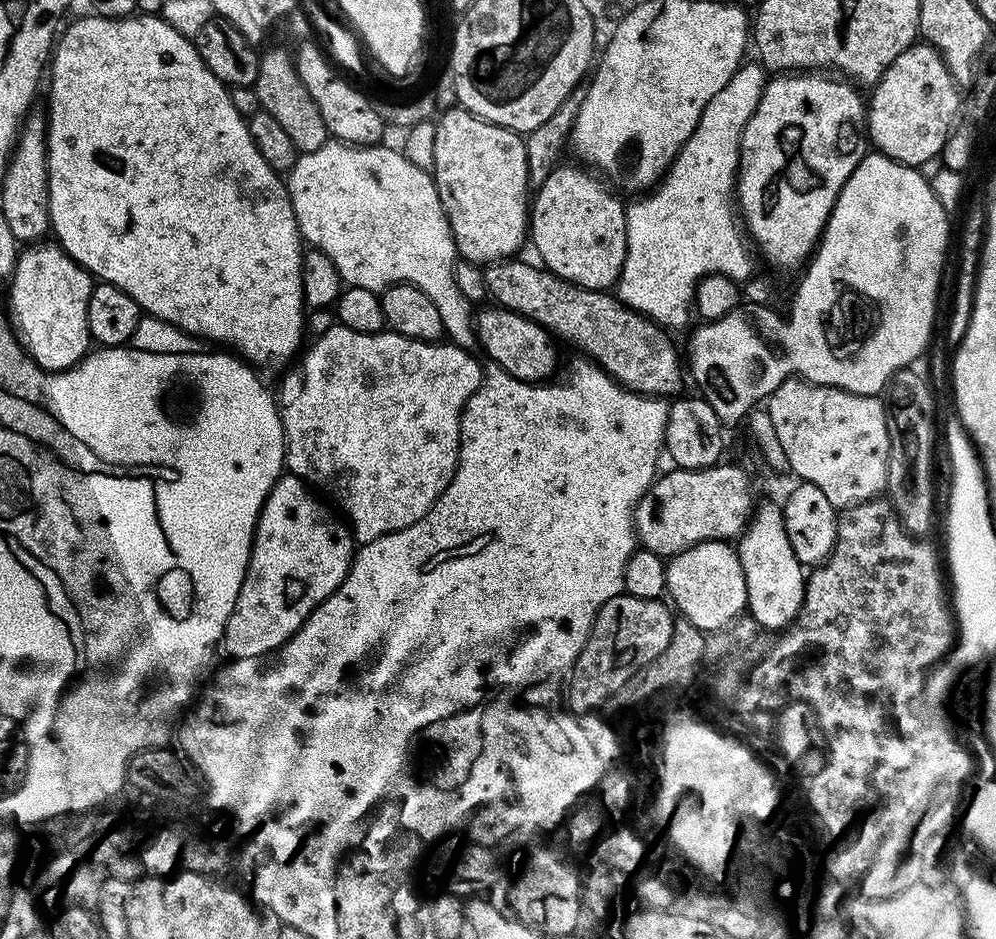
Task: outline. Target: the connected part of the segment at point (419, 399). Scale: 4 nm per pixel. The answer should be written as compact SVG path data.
M339 322L333 323L333 328L328 328L312 345L309 343L307 345L306 351L303 353L304 356L304 373L299 376L298 373L292 372L284 381L280 384L280 392L278 388L278 407L280 409L280 421L282 422L282 430L284 431L284 466L285 469L291 475L297 476L298 479L303 480L305 484L309 486L315 486L321 488L324 492L329 492L338 503L344 507L343 515L346 517L347 523L350 525L350 531L355 539L357 545L369 544L374 542L378 538L382 538L386 534L391 532L397 532L403 528L409 528L414 526L414 522L418 522L422 517L424 517L427 512L434 506L434 502L438 502L438 498L446 490L446 486L450 486L450 482L454 478L456 473L456 467L458 467L458 458L460 457L460 415L464 413L464 407L466 402L476 391L479 390L480 385L486 375L485 369L480 369L480 364L475 360L474 357L468 353L469 349L467 347L461 346L459 344L454 344L451 342L433 342L430 340L415 340L409 336L399 336L398 333L391 330L383 330L376 333L359 333L358 330L352 330L347 328L344 324Z

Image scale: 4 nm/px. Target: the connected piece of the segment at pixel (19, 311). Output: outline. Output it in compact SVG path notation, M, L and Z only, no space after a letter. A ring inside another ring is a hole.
M40 242L35 246L25 247L19 253L16 268L6 288L6 315L20 347L44 371L64 372L88 355L90 337L86 306L90 306L93 287L93 276L85 268L75 264L72 257L67 256L55 242ZM55 276L60 280L72 280L72 284L32 284L35 280L52 280Z

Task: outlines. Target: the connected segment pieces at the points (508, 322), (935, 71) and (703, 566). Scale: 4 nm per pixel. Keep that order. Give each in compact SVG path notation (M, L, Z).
M491 306L481 307L474 316L474 340L480 348L493 360L495 367L501 372L510 374L519 380L544 382L556 368L556 352L548 345L550 333L543 326L529 320L523 314L512 312L508 308Z
M915 42L889 64L873 86L868 98L866 131L869 143L884 156L900 164L917 167L929 158L941 155L942 148L957 121L962 100L956 90L955 77L945 66L940 52L927 42Z
M707 540L701 544L695 544L693 548L687 548L678 553L678 555L671 557L667 561L666 567L668 569L668 587L666 589L667 595L670 597L672 595L671 603L674 605L675 611L679 613L681 617L685 620L689 620L694 626L698 626L700 631L705 634L711 634L720 629L727 629L729 625L733 623L741 615L740 611L743 613L748 606L748 587L746 586L746 578L744 577L744 571L740 565L740 553L731 543L725 542L723 540Z

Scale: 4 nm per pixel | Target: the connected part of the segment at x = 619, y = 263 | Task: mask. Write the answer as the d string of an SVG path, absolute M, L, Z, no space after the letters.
M563 164L552 169L531 197L530 244L540 255L539 263L553 275L579 288L611 289L620 279L626 258L628 214L625 201L620 201L615 196L617 193L587 167Z

